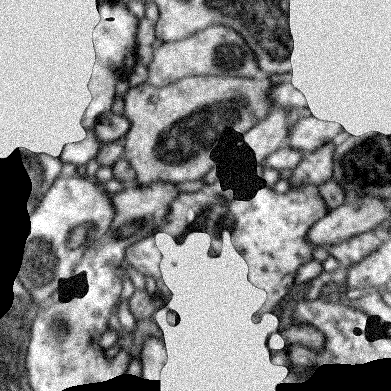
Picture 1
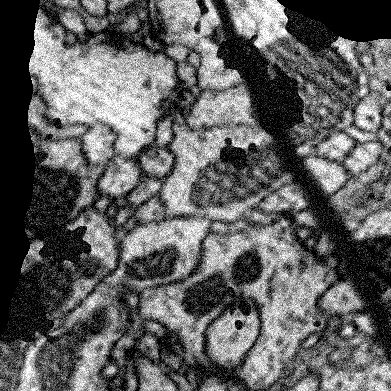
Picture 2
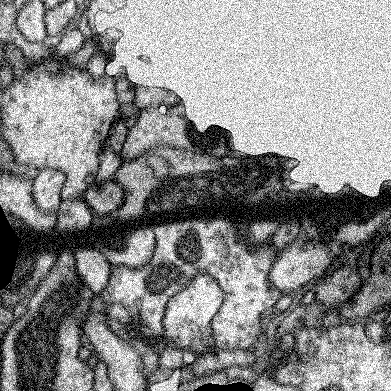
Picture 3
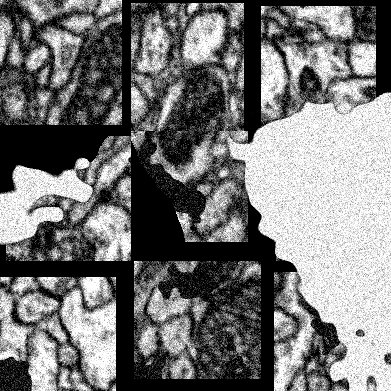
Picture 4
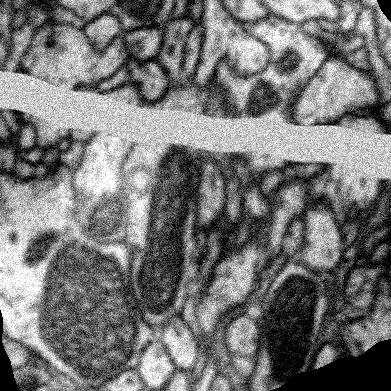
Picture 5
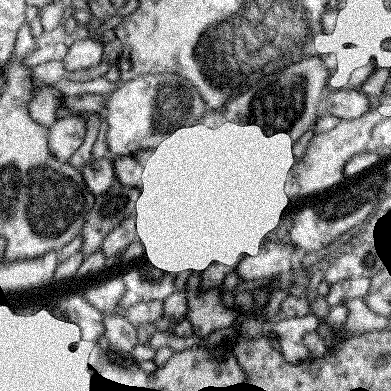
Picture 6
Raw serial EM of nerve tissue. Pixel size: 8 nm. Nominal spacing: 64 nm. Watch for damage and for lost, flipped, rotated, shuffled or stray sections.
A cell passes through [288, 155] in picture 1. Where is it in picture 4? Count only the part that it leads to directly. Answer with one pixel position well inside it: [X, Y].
[35, 58]

